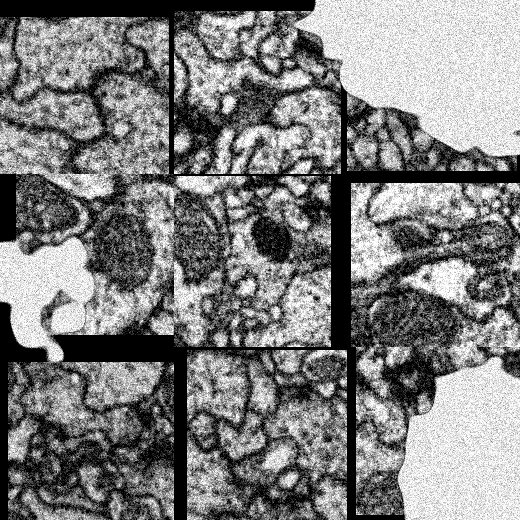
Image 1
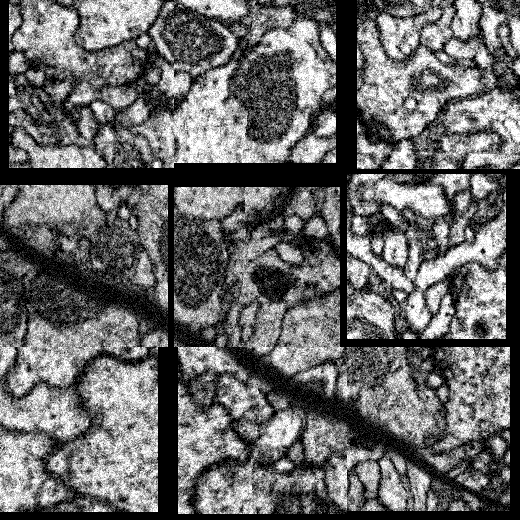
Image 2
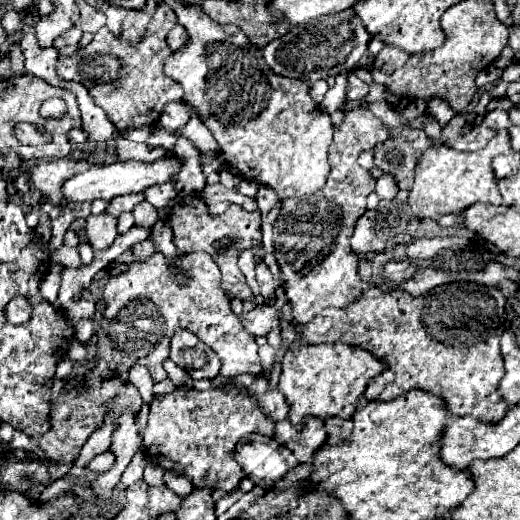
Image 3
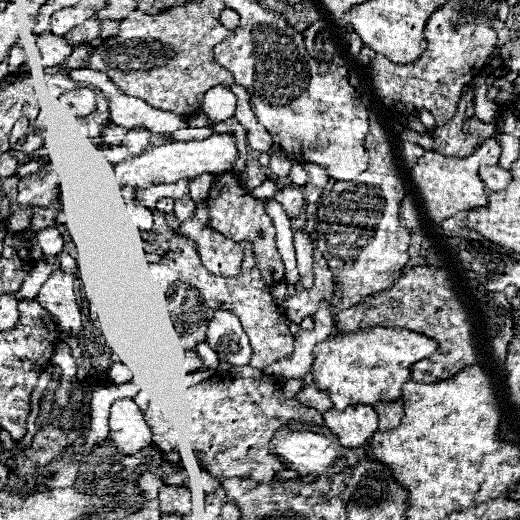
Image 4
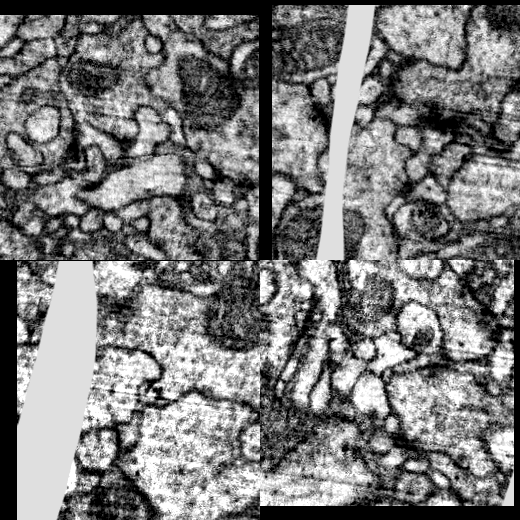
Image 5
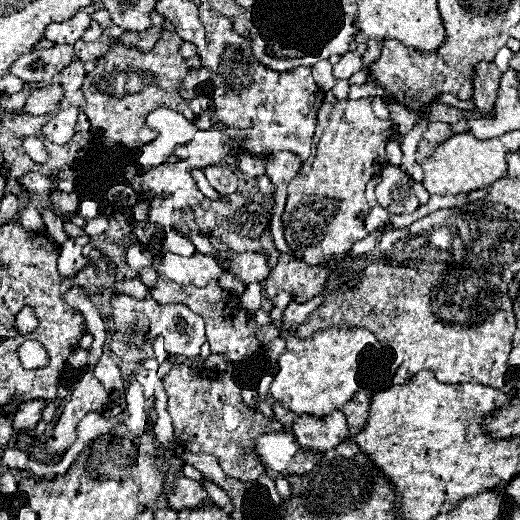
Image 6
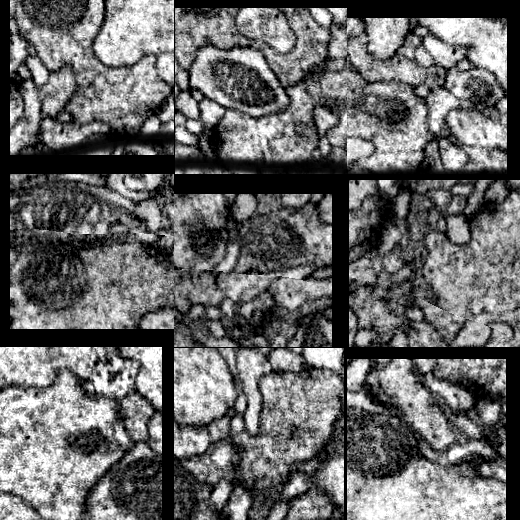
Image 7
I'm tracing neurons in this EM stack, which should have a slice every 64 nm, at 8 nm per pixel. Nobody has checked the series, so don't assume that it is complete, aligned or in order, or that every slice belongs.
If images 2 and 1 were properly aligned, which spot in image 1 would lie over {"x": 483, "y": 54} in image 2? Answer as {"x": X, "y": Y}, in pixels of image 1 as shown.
{"x": 298, "y": 53}

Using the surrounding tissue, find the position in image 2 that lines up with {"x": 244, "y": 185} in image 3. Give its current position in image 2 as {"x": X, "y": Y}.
{"x": 256, "y": 229}

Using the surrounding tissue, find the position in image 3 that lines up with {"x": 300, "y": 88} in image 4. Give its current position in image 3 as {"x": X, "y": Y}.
{"x": 256, "y": 103}

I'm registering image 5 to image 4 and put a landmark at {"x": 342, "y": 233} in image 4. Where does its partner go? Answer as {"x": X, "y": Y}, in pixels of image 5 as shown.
{"x": 298, "y": 250}

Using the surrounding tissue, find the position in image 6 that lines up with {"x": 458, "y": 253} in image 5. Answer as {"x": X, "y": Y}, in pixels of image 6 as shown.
{"x": 429, "y": 230}

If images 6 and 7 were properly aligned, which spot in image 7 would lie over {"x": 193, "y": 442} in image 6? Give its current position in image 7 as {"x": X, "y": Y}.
{"x": 312, "y": 448}

